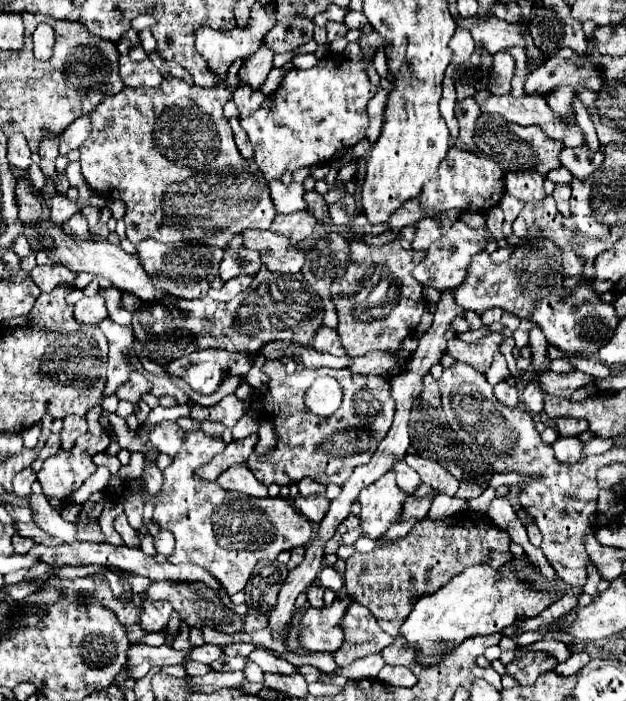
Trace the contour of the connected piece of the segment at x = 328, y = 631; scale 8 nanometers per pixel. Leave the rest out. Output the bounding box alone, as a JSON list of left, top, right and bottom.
[298,597,352,653]

